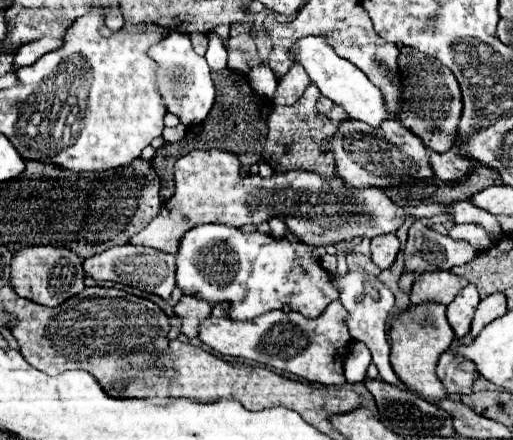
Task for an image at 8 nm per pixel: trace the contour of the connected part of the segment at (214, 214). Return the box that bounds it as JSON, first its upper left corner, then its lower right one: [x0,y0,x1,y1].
[130,151,446,253]

